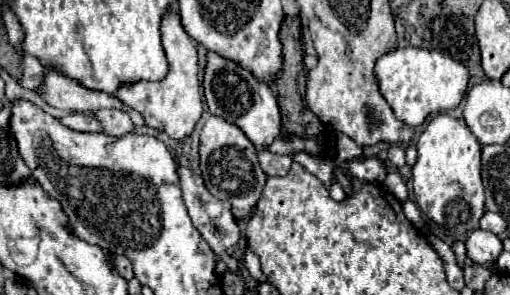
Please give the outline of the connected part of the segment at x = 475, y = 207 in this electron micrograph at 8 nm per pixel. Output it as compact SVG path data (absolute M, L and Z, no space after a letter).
M436 114L416 144L418 160L412 166L414 196L420 210L436 224L456 232L468 234L478 228L484 214L484 186L480 178L480 150L482 144L470 132L464 120L450 114Z

